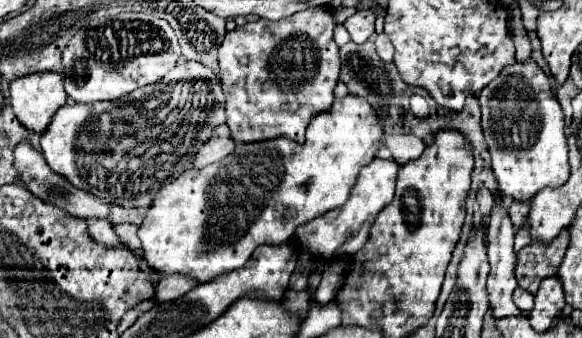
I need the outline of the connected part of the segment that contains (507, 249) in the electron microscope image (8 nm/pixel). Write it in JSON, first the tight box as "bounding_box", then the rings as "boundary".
{"bounding_box":[487,204,521,318],"boundary":[[[493,204],[491,210],[491,222],[489,222],[489,232],[487,232],[487,254],[489,254],[489,264],[491,264],[491,274],[487,278],[487,292],[489,292],[489,306],[493,308],[493,316],[501,318],[501,316],[511,316],[511,314],[521,314],[521,310],[513,304],[511,294],[517,288],[517,280],[515,280],[515,266],[517,266],[517,258],[513,252],[513,236],[515,236],[515,228],[509,220],[509,214],[503,206]]]}

